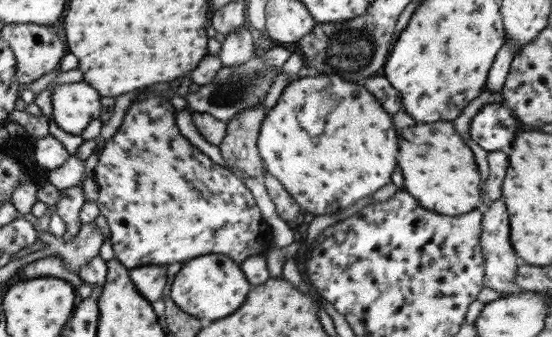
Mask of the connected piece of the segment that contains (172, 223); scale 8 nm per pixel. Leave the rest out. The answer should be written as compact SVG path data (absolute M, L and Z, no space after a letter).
M147 97L145 101L139 103L131 103L131 107L125 111L123 119L117 128L116 132L102 144L101 150L98 153L97 164L92 169L92 177L97 182L98 192L95 203L98 207L98 213L101 217L105 217L107 227L109 227L110 244L114 253L114 258L126 267L128 270L138 268L139 266L146 266L149 264L175 263L175 261L187 261L193 257L199 257L203 253L221 253L227 257L231 257L233 261L241 263L246 257L251 255L263 254L269 248L272 242L272 234L268 229L268 225L262 219L259 213L259 208L255 205L250 189L244 186L244 183L238 177L235 177L229 169L217 165L207 156L205 156L199 149L191 142L183 137L178 127L175 125L176 110L171 106L167 99L163 97Z

